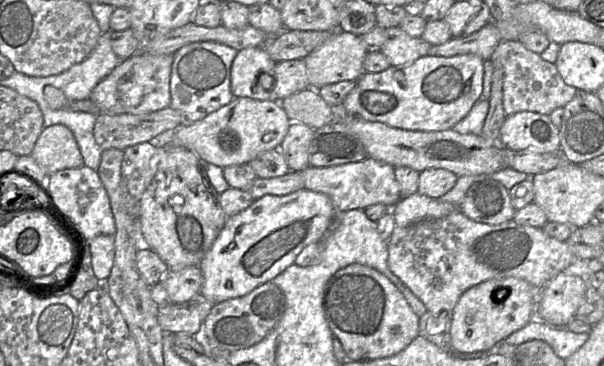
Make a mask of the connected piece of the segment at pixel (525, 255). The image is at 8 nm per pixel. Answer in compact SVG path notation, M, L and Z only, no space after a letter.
M455 210L448 215L441 218L427 218L405 227L398 227L395 225L393 232L388 239L388 266L390 270L413 292L413 294L425 305L426 310L431 313L438 313L447 311L452 316L453 308L459 300L461 294L470 287L477 285L493 278L515 277L523 279L535 288L541 288L556 277L560 272L569 268L571 265L577 268L582 265L571 252L566 241L560 241L548 236L542 228L533 227L530 225L520 225L513 219L503 222L501 224L487 224L474 221L464 215L460 210Z

